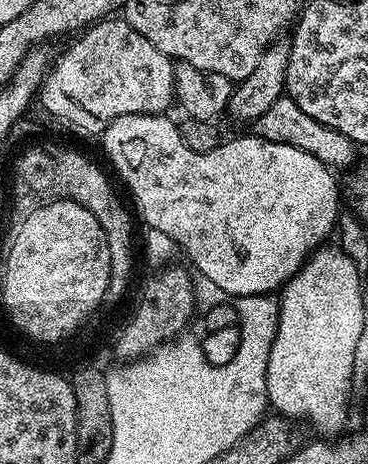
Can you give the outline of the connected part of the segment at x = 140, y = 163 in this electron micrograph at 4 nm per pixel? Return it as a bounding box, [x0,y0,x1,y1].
[103,114,339,298]

